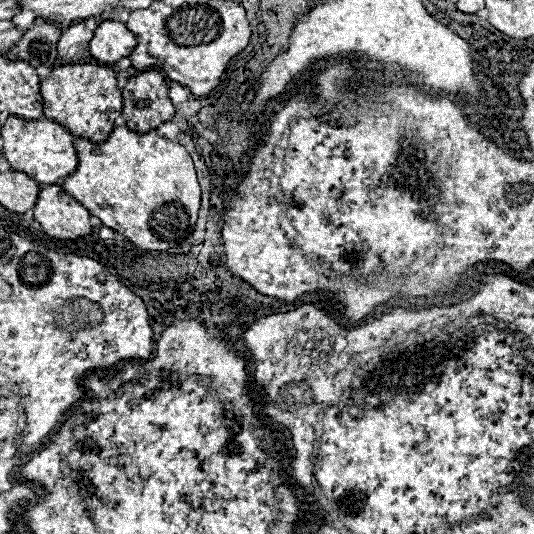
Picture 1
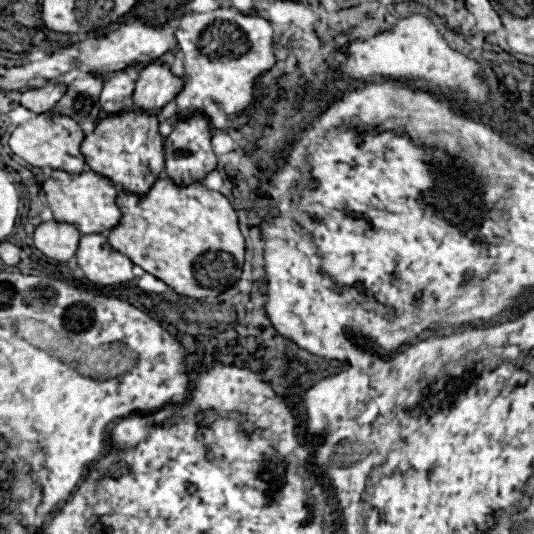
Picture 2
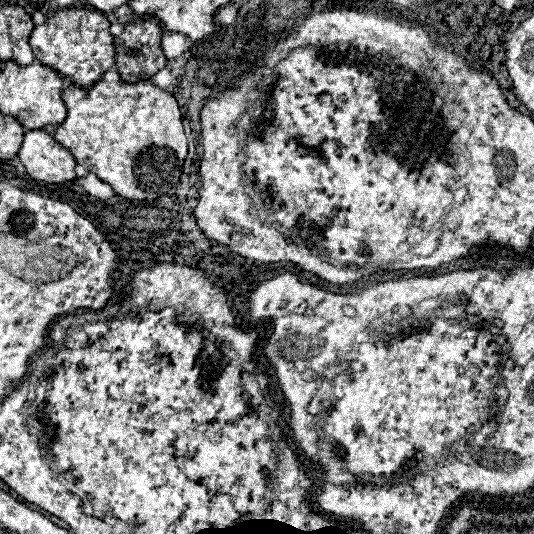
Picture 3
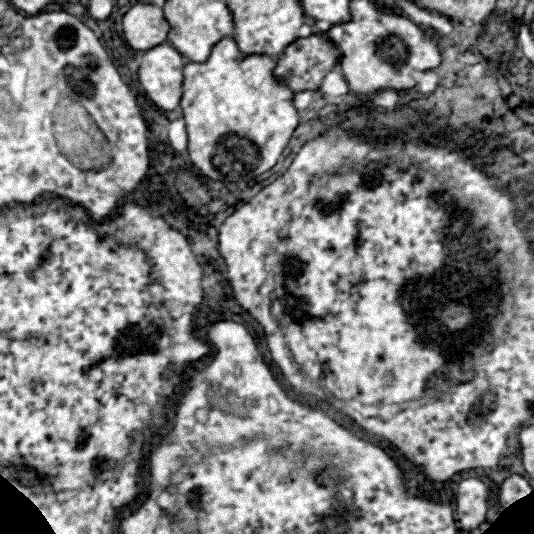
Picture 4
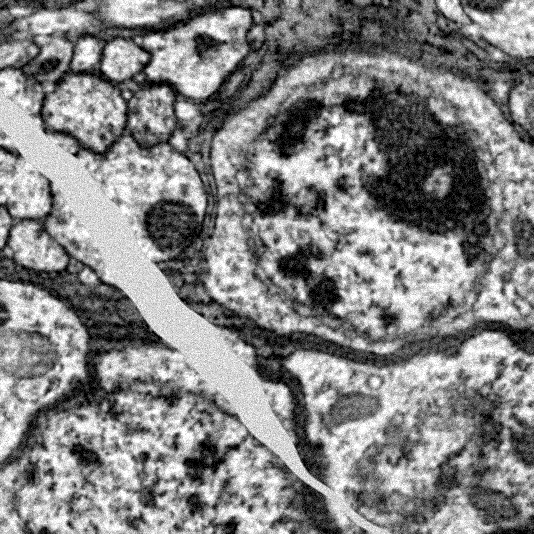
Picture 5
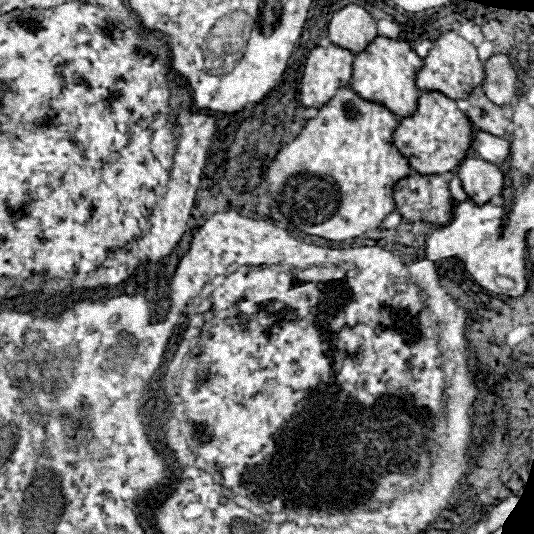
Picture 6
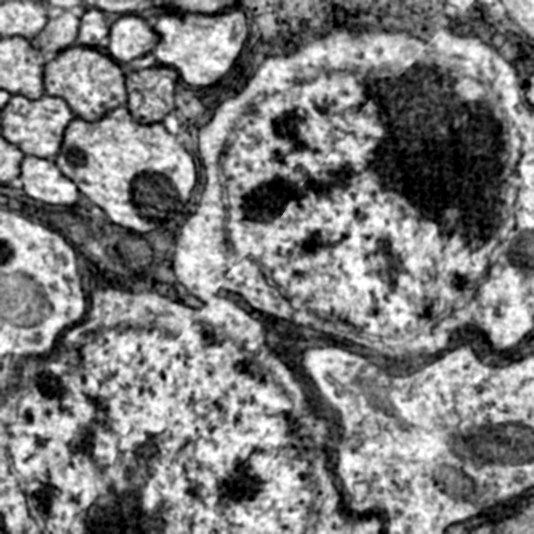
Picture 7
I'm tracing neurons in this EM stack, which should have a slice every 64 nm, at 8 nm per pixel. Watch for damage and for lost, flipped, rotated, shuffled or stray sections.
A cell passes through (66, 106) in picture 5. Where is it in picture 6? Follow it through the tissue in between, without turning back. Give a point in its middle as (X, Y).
(433, 142)

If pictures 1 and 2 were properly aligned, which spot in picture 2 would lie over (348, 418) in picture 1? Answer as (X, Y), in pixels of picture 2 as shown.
(385, 479)

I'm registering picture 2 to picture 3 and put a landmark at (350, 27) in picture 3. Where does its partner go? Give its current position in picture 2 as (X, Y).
(386, 97)

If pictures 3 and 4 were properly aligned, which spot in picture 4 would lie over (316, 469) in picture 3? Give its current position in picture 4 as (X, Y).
(140, 488)

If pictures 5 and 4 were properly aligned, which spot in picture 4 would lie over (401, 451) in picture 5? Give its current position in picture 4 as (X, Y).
(245, 475)

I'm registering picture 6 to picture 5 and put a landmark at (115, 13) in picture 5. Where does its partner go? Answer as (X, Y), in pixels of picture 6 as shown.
(527, 178)

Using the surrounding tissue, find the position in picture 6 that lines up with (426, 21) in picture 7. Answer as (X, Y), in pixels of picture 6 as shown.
(495, 478)

